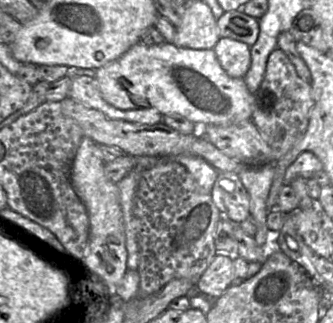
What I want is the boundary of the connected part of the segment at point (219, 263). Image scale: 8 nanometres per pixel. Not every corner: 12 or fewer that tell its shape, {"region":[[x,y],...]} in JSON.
{"region":[[217,253],[196,283],[211,298],[232,286],[235,255]]}

